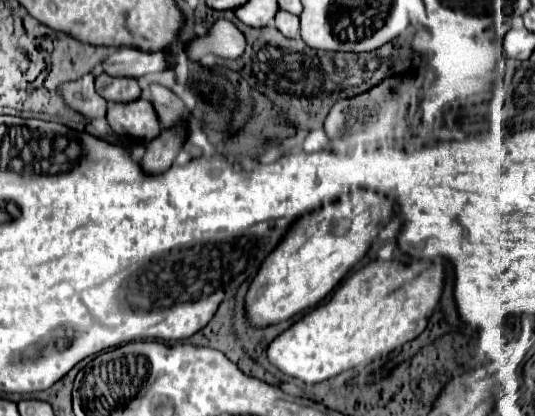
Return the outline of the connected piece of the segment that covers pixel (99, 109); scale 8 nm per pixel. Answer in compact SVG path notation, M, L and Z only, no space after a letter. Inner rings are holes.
M86 73L84 77L80 77L78 83L62 85L62 97L66 105L80 111L88 119L98 119L106 115L106 99L98 95L92 73Z

